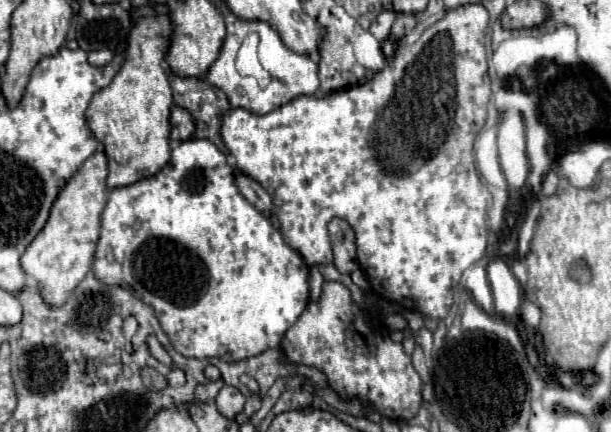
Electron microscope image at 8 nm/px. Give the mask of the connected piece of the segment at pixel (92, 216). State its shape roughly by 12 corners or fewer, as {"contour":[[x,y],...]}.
{"contour":[[97,150],[59,192],[21,258],[63,304],[91,270],[107,202]]}

